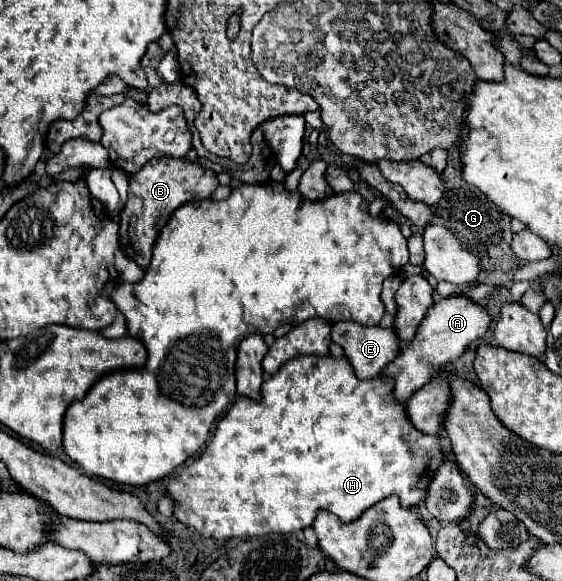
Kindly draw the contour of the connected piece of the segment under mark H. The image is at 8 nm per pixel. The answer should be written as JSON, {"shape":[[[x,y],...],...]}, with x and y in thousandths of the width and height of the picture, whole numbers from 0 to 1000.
{"shape":[[[528,614],[518,618],[514,625],[507,625],[489,645],[475,649],[468,656],[468,690],[447,690],[440,683],[425,683],[407,707],[393,718],[393,725],[386,728],[383,749],[375,756],[375,762],[368,766],[368,773],[361,776],[361,783],[329,800],[315,821],[301,831],[301,852],[315,862],[311,873],[311,886],[322,900],[343,907],[347,914],[354,914],[365,924],[383,924],[383,928],[407,928],[407,924],[457,924],[457,921],[479,921],[479,917],[521,917],[532,910],[543,910],[557,900],[560,883],[568,876],[582,876],[589,883],[596,883],[607,897],[628,897],[635,893],[649,876],[657,876],[660,869],[667,869],[671,862],[692,855],[692,852],[706,852],[714,859],[714,869],[721,876],[731,876],[746,866],[756,862],[760,855],[760,842],[763,842],[763,824],[770,824],[770,818],[778,814],[778,807],[788,800],[788,776],[785,776],[785,752],[781,749],[756,749],[746,745],[746,738],[738,738],[738,731],[731,731],[731,725],[724,725],[724,707],[721,707],[721,694],[710,697],[710,690],[696,690],[696,663],[689,663],[689,656],[681,656],[678,649],[671,652],[653,652],[653,656],[639,656],[639,649],[632,649],[632,642],[625,642],[625,628],[617,628],[617,614]]]}

